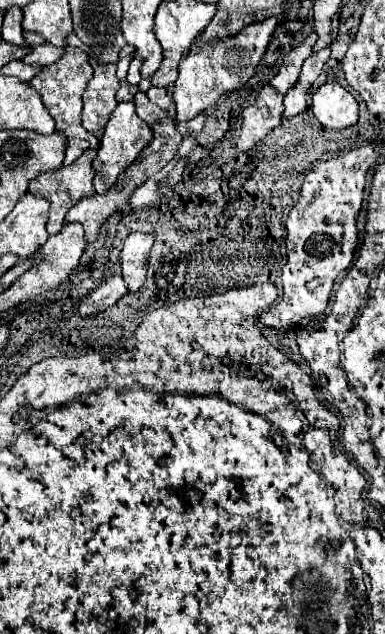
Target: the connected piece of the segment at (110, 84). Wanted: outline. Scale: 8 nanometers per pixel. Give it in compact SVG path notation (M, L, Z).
M94 58L90 62L92 62L92 68L94 68L94 80L88 84L88 88L82 96L82 100L84 100L82 126L88 132L100 136L104 126L108 124L112 110L118 104L114 100L114 94L116 94L120 82L116 78L116 66L114 64L102 66Z

